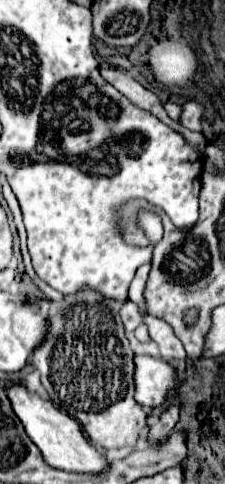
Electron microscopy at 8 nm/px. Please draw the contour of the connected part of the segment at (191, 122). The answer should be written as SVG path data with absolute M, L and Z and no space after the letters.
M185 102L185 104L181 104L179 122L181 122L185 128L199 130L199 132L201 132L201 114L203 114L203 108L201 108L197 102Z

